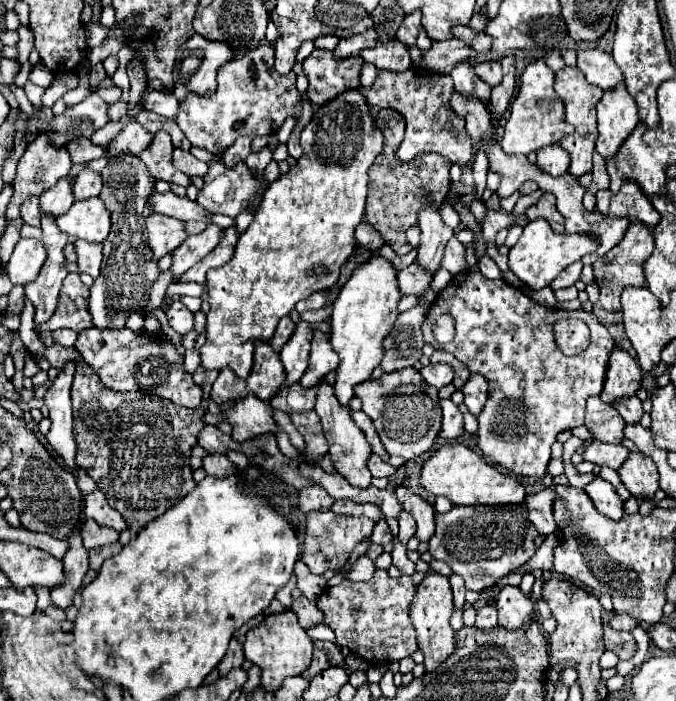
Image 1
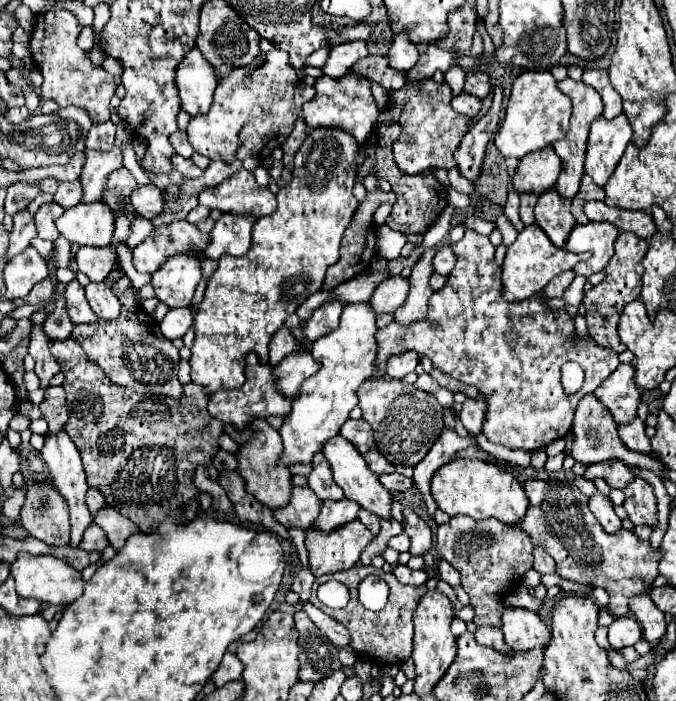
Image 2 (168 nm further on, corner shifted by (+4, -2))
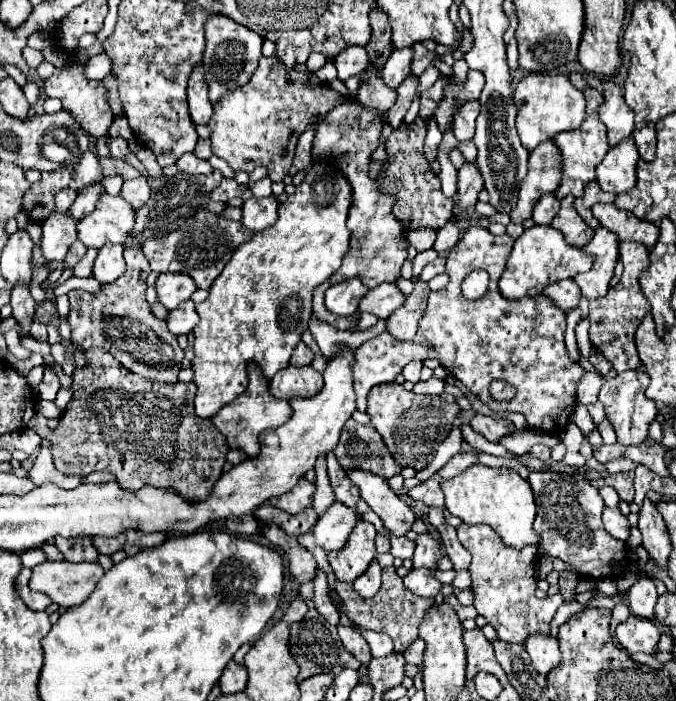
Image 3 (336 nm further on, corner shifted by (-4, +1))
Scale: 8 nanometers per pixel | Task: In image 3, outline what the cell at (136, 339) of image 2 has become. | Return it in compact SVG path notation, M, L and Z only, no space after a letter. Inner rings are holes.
M128 245L124 251L128 269L114 283L102 285L100 293L88 293L82 289L70 291L70 313L68 323L72 329L72 345L76 349L92 349L102 347L110 351L128 371L156 379L160 383L176 383L180 363L184 359L184 351L180 349L176 335L172 335L166 327L166 321L156 319L150 313L150 305L144 299L146 293L146 277L150 273L148 259L142 253L142 247Z

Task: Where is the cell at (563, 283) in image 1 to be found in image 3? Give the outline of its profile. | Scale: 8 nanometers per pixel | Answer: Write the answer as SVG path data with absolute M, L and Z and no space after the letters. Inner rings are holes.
M564 279L558 281L556 285L548 285L548 289L544 289L542 295L548 297L556 307L564 309L566 313L570 309L576 309L580 303L580 289L574 283L574 279Z

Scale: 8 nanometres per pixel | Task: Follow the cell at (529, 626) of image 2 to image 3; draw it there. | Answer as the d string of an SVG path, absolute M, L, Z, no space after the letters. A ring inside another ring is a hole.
M532 635L532 637L528 637L526 649L530 653L534 669L544 677L560 665L558 641L550 635Z

